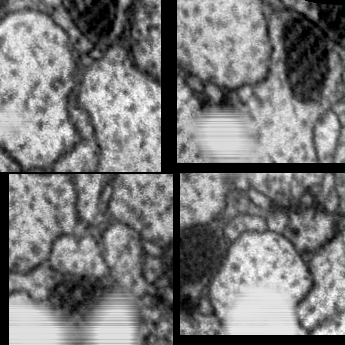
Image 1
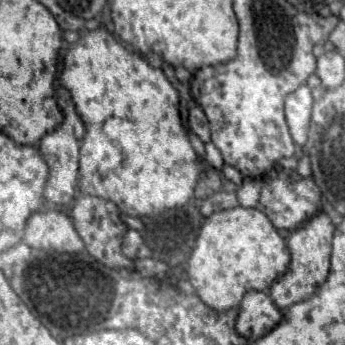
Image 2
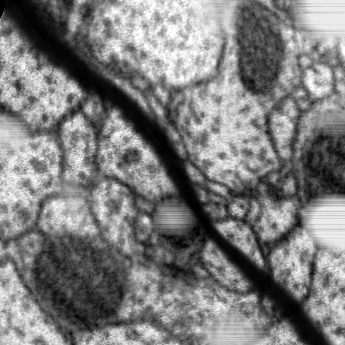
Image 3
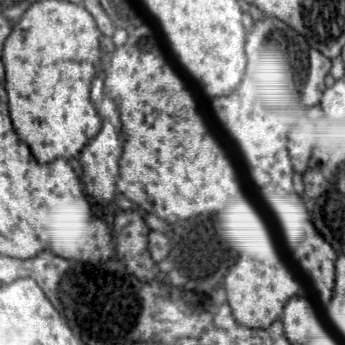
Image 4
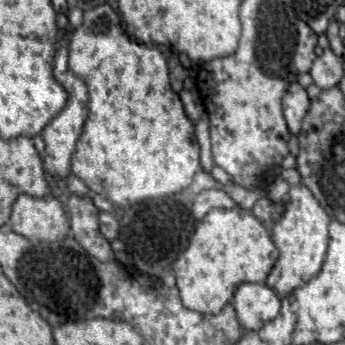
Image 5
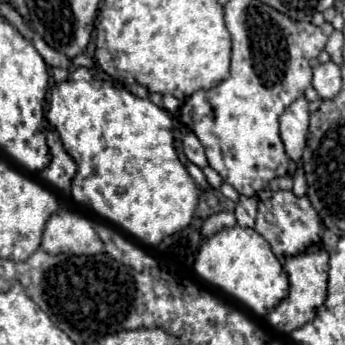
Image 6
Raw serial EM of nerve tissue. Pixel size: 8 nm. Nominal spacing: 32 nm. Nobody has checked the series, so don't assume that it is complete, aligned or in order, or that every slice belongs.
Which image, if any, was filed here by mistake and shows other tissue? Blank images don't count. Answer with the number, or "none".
none

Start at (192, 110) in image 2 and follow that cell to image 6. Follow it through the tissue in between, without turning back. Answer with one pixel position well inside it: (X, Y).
(194, 151)

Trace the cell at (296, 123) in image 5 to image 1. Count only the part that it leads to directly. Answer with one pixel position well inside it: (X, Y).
(327, 132)

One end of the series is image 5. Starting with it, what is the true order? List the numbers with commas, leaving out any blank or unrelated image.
5, 4, 1, 3, 2, 6

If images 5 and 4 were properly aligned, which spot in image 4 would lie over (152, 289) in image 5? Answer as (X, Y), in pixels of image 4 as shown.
(198, 307)

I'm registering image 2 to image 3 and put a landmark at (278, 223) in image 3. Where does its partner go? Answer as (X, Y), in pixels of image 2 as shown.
(293, 209)

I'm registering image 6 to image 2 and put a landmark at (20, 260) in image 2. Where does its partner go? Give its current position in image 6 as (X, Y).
(37, 268)

